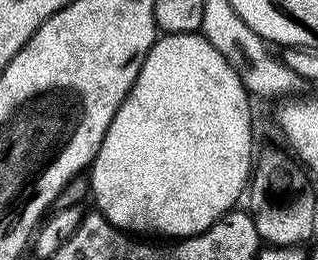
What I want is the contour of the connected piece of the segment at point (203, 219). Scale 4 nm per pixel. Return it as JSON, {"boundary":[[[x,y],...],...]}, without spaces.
{"boundary":[[[200,33],[192,35],[162,34],[154,42],[147,53],[143,65],[139,69],[139,77],[129,90],[128,97],[119,105],[107,133],[103,137],[103,145],[94,157],[87,171],[91,199],[97,202],[96,210],[112,227],[126,233],[136,233],[141,237],[168,237],[170,240],[187,239],[191,235],[203,233],[215,221],[219,221],[228,211],[238,206],[237,198],[244,196],[254,168],[255,151],[253,153],[253,111],[249,108],[250,92],[245,90],[243,81],[237,71],[226,61],[223,53],[211,45]]]}

